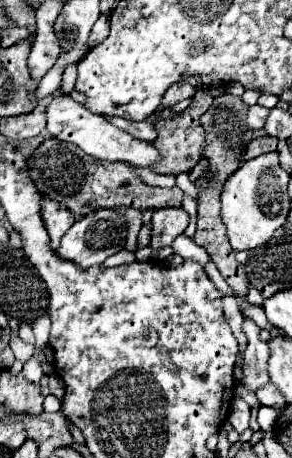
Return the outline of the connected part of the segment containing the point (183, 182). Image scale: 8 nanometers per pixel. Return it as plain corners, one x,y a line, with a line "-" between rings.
181,173
181,175
177,177
177,187
179,187
185,195
189,195
189,197
193,197
193,199
197,199
197,197
199,197
199,189
191,183
189,173

